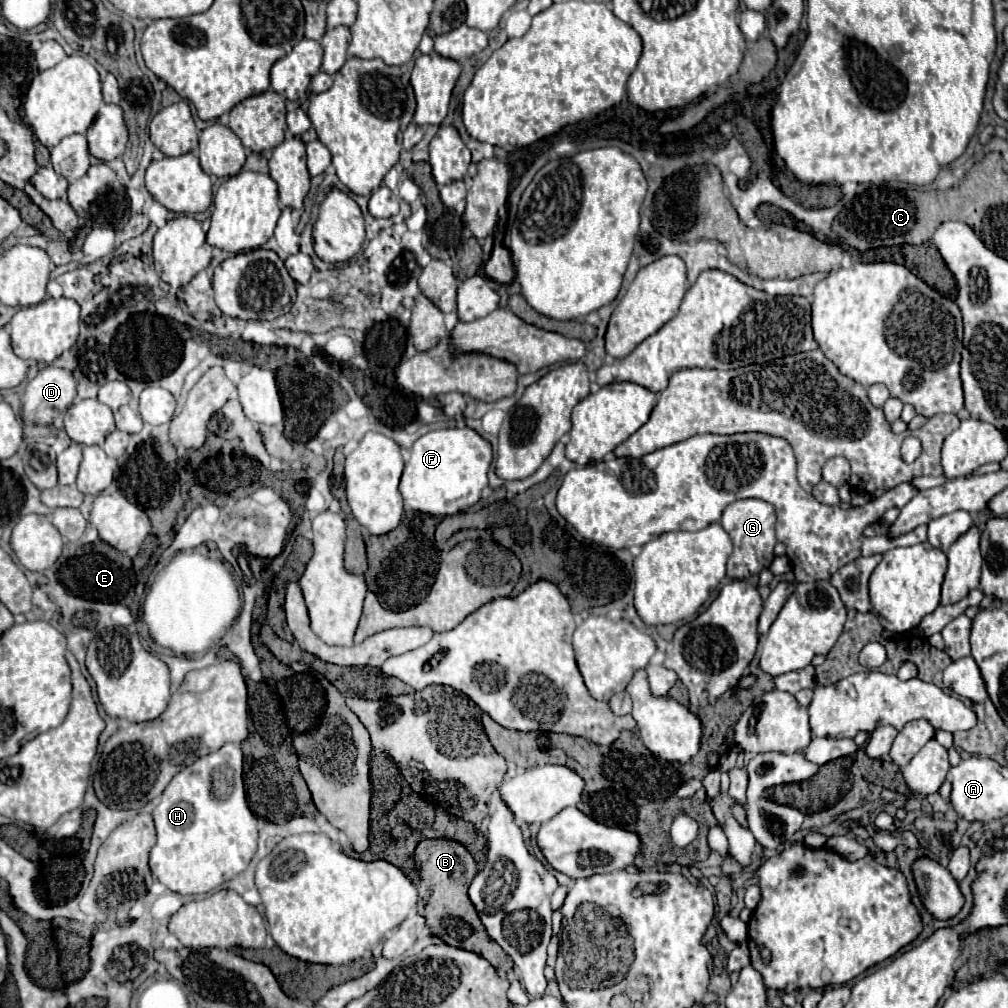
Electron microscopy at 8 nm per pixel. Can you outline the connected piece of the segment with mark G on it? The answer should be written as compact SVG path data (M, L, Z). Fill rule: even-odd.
M741 499L725 507L721 516L721 527L729 533L733 541L733 553L727 563L727 577L747 579L751 575L767 569L775 557L775 509L761 499Z

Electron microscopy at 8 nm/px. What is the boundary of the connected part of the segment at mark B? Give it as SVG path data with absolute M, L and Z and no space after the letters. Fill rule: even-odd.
M425 839L417 845L413 857L415 857L415 867L419 871L419 877L423 879L425 887L429 889L427 897L419 901L419 913L425 917L431 935L437 935L447 945L479 953L495 969L505 967L507 955L493 939L489 939L489 935L485 933L485 927L479 921L479 915L477 915L473 903L467 897L471 879L477 873L477 865L471 857L471 853L457 841Z

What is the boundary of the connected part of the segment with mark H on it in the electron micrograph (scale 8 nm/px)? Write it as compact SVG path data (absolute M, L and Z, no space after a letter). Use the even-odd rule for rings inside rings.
M227 743L177 773L155 805L153 821L157 843L151 849L149 867L167 889L201 895L245 871L257 849L257 817L247 805L239 745Z

